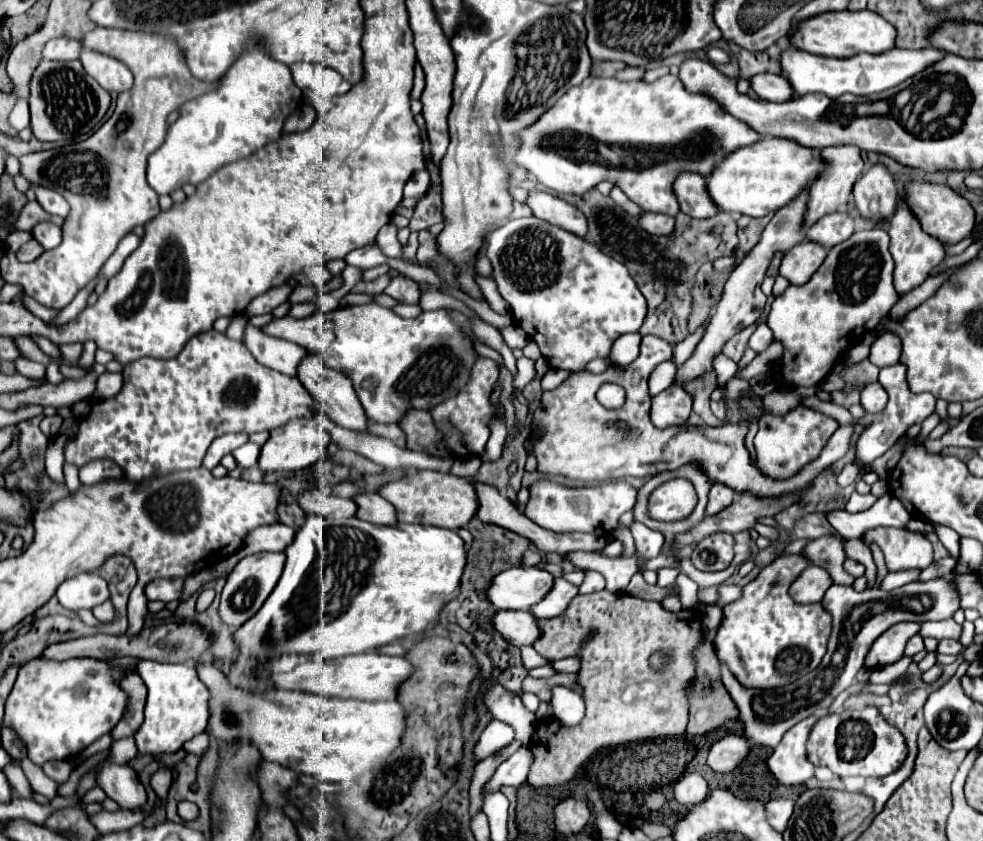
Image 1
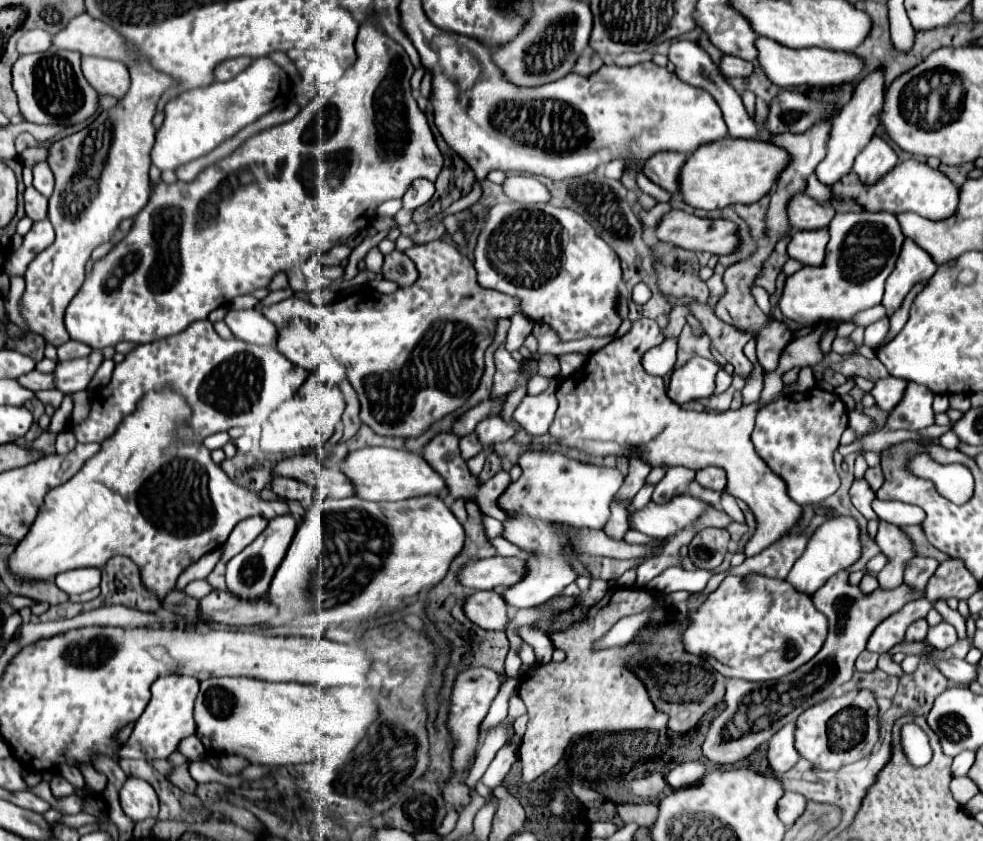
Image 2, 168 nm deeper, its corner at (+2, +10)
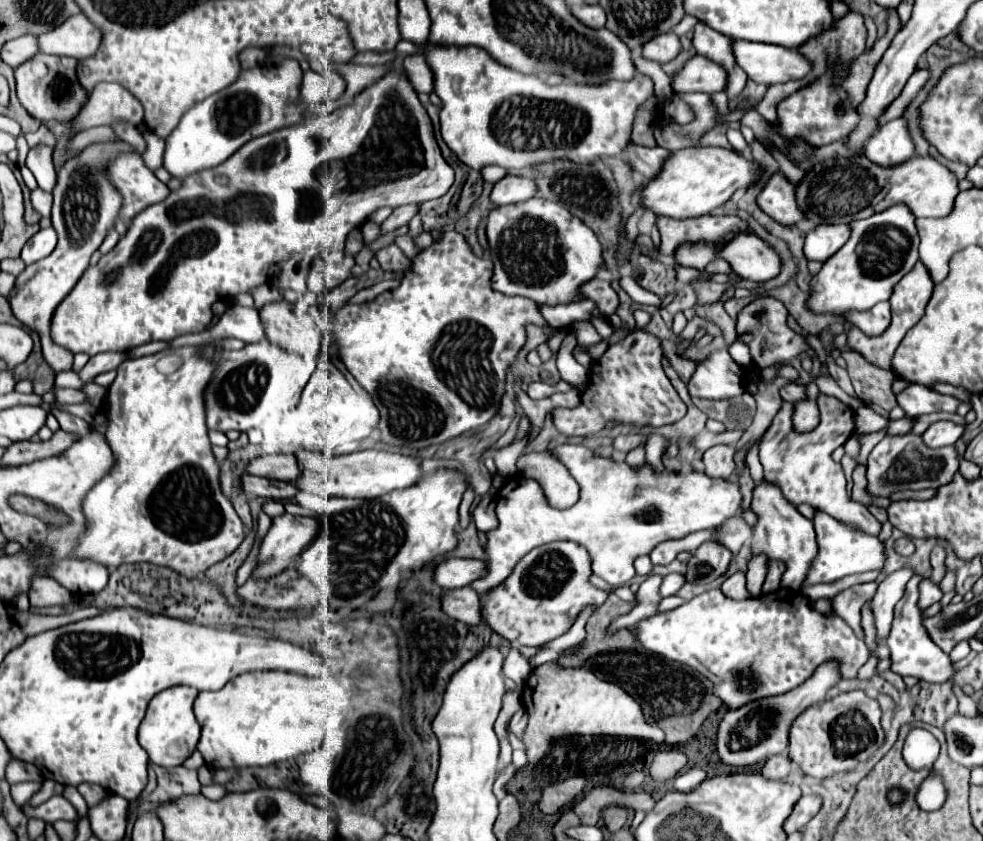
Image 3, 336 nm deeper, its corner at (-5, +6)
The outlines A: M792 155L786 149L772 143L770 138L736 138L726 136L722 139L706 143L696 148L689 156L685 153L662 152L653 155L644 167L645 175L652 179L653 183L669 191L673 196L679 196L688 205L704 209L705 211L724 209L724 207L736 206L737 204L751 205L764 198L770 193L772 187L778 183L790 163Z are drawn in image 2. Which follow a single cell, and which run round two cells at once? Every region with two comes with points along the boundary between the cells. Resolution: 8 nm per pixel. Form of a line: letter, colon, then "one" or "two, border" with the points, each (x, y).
A: two, border (688, 156), (679, 173), (679, 195)

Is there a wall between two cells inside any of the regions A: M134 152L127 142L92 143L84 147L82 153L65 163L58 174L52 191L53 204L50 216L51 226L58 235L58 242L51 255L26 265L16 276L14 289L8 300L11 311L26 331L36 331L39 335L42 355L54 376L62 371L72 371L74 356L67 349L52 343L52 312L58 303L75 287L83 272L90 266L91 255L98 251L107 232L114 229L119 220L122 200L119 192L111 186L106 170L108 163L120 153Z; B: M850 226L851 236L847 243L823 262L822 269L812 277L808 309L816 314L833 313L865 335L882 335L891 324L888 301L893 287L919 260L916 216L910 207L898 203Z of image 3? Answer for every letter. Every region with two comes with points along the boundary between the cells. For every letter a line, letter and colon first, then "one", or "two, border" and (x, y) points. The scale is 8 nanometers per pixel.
A: one
B: two, border (887, 301), (879, 301), (866, 310), (849, 309), (843, 315), (843, 318)

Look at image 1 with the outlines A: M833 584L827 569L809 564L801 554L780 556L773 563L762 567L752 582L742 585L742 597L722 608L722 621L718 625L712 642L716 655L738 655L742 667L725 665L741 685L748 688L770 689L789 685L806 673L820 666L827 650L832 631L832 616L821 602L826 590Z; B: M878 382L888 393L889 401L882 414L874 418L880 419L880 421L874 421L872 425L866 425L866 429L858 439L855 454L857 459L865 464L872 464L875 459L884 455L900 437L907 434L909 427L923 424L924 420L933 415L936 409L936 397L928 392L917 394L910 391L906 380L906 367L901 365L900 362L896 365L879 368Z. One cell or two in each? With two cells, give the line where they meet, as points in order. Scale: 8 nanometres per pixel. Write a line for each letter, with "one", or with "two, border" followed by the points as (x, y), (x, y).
A: two, border (809, 565), (789, 585), (787, 593), (796, 602), (820, 602)
B: one

